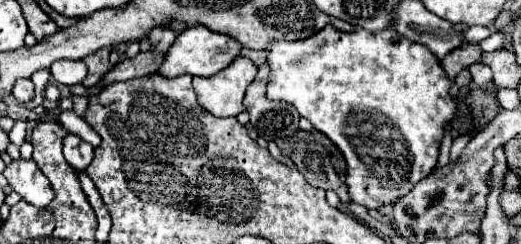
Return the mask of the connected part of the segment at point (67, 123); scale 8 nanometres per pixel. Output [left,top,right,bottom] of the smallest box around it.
[60,111,100,147]

